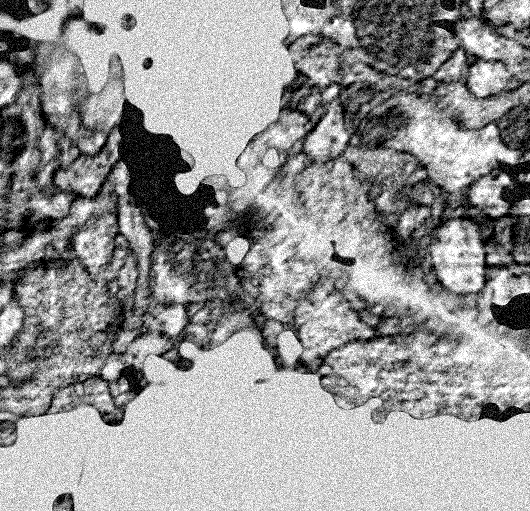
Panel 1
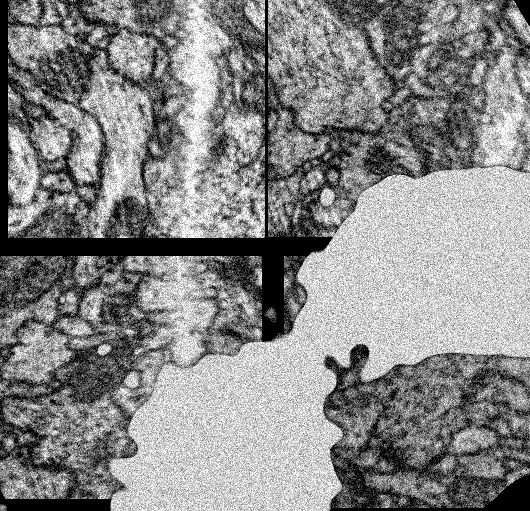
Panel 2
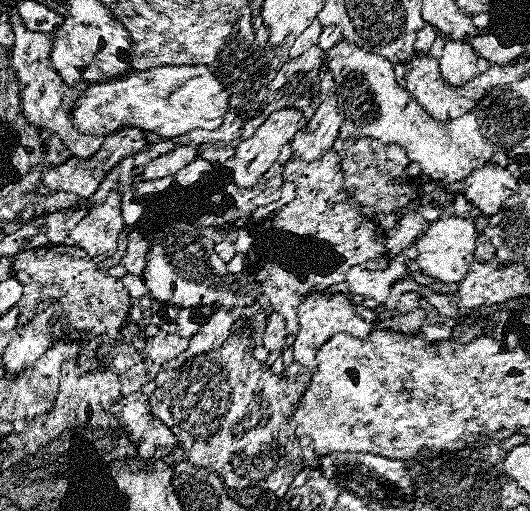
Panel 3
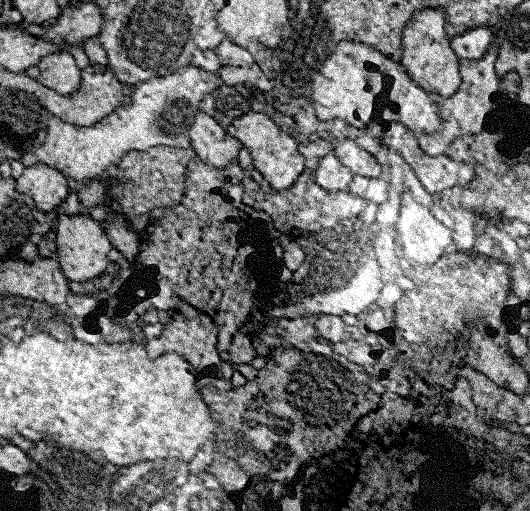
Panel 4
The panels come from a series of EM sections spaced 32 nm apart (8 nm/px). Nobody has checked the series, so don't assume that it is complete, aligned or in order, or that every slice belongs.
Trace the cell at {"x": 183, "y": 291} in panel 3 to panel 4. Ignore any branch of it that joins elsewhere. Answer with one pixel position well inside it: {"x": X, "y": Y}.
{"x": 342, "y": 276}

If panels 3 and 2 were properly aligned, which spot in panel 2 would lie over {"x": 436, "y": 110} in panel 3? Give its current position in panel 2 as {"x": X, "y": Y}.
{"x": 100, "y": 144}

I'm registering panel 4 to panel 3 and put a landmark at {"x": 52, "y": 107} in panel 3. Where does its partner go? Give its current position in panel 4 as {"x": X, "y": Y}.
{"x": 460, "y": 119}

